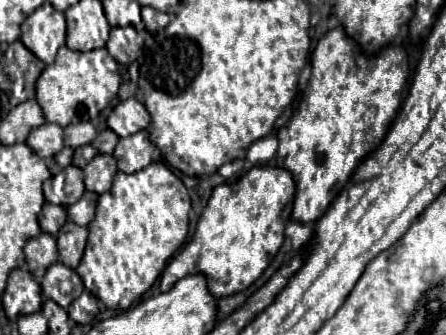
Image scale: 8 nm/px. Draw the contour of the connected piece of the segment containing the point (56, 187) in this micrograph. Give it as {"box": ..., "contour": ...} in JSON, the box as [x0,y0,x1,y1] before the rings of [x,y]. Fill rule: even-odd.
{"box":[43,165,84,206],"contour":[[[70,165],[43,184],[45,200],[56,205],[69,206],[84,193],[82,169]]]}

